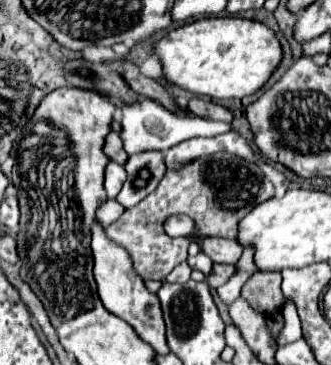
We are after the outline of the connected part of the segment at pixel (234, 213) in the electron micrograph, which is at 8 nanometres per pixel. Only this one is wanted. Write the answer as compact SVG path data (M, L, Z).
M215 153L193 159L181 169L167 169L157 189L135 207L125 209L125 213L105 229L105 235L113 243L125 247L135 273L141 275L143 281L163 281L173 271L173 267L187 259L189 247L189 241L181 237L173 239L163 231L167 217L185 213L197 221L197 231L205 233L205 237L211 235L235 239L237 221L241 221L241 217L245 217L245 213L249 213L255 205L267 201L273 195L275 187L263 175L257 163L229 153Z

